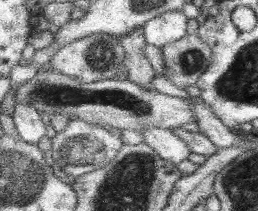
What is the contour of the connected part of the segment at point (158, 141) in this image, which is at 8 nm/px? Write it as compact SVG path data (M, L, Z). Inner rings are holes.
M151 126L151 128L143 128L141 133L145 143L153 146L162 158L172 161L175 165L185 159L194 158L191 146L172 129Z

